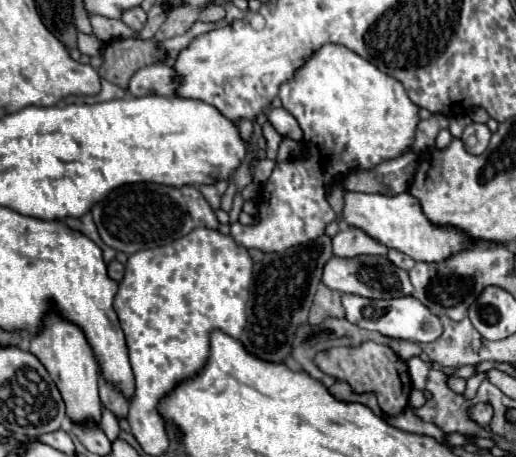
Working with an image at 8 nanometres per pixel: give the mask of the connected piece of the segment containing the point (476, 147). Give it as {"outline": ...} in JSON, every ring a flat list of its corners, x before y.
{"outline":[[471,123,461,135,466,150,473,155,481,155,487,149,489,139,491,139,491,131,487,125,481,123]]}

